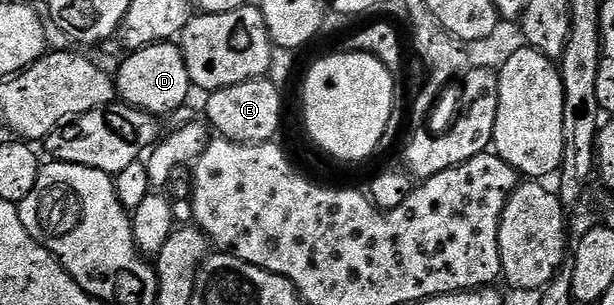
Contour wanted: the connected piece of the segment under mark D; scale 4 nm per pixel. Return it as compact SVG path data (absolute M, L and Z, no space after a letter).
M176 42L153 43L138 51L126 54L115 76L120 102L130 103L149 115L168 117L173 111L190 102L191 84L185 58Z

